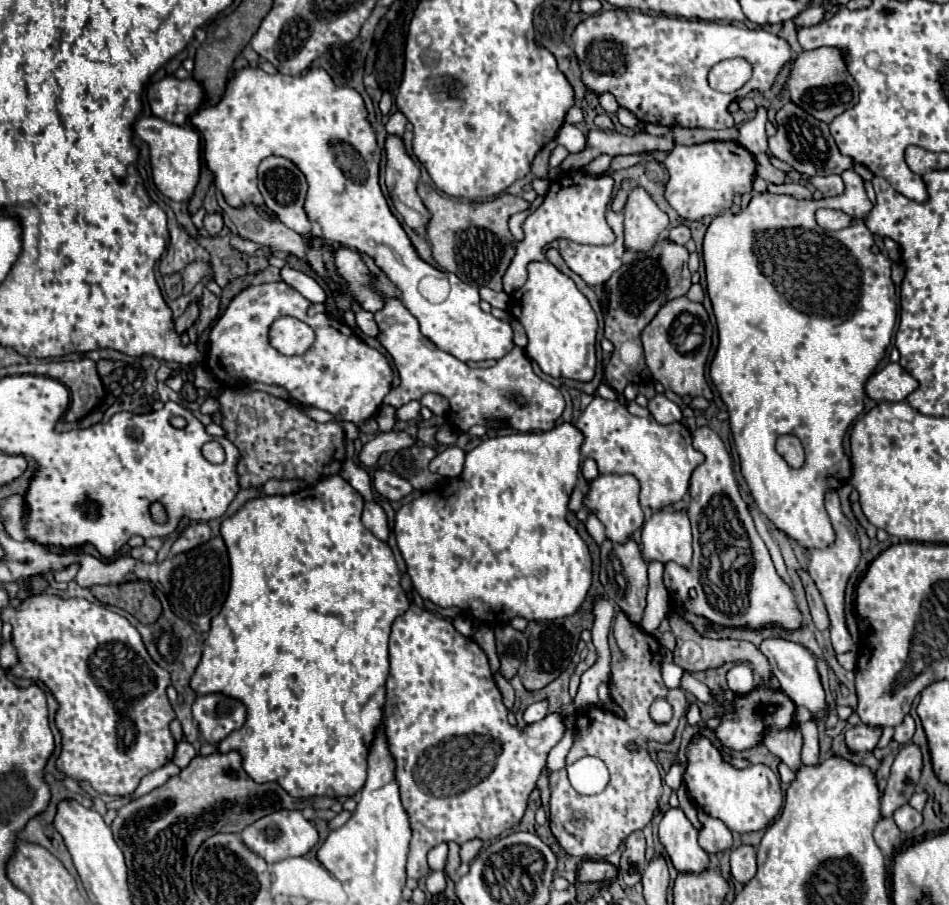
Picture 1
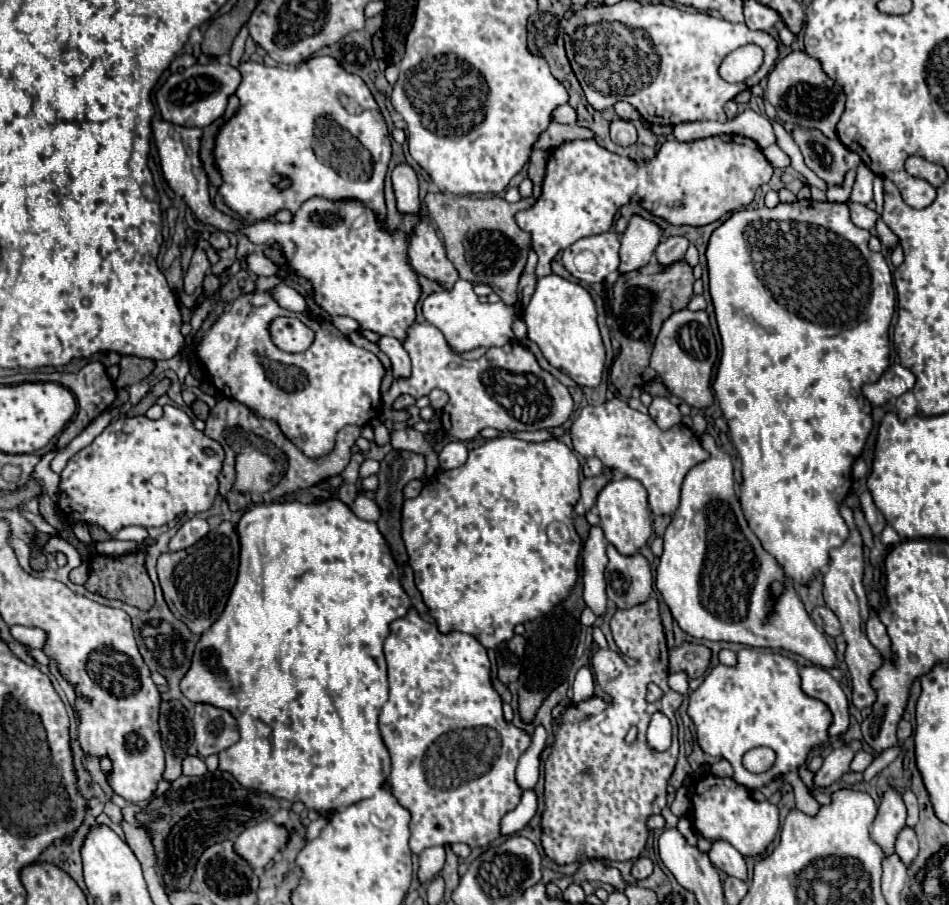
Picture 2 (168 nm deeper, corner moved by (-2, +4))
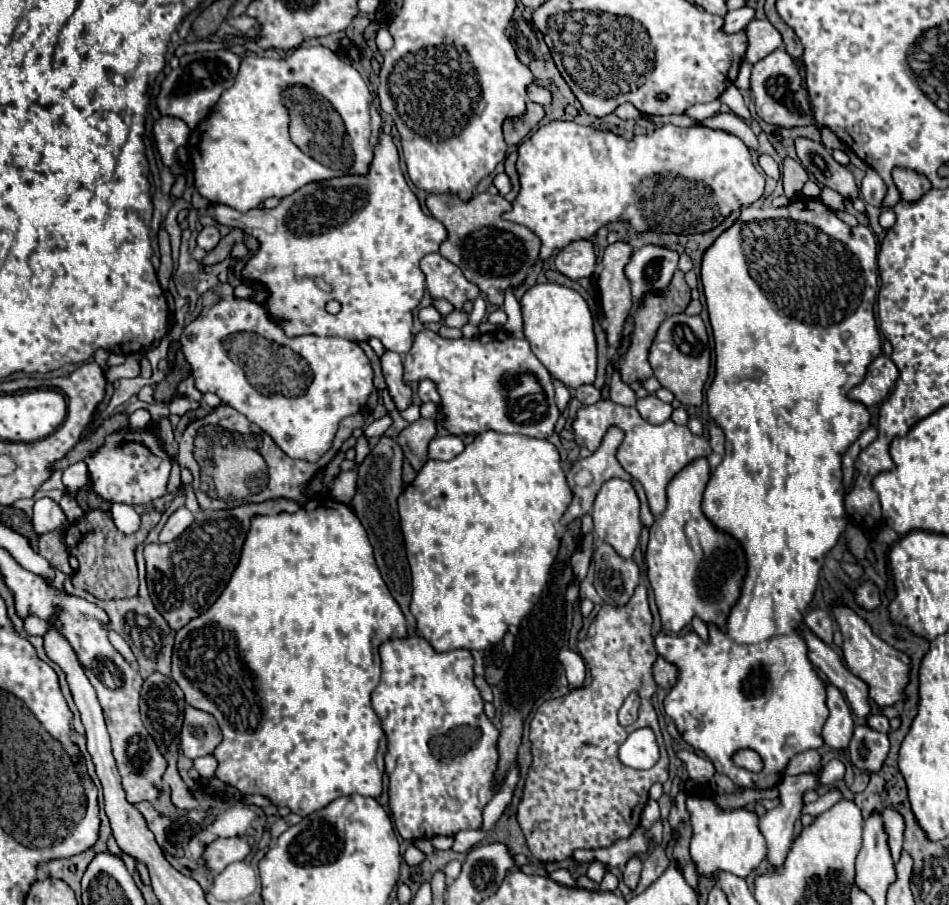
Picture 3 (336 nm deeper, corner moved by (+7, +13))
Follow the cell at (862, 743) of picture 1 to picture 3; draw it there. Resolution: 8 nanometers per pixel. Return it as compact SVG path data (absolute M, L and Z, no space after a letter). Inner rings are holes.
M785 775L783 781L777 785L779 793L781 793L781 803L777 805L777 809L771 809L771 811L765 811L763 815L759 815L759 831L763 831L763 837L765 837L765 843L767 843L767 861L769 861L769 867L773 869L781 869L783 867L783 859L787 857L787 851L791 849L791 843L795 839L795 821L799 819L799 813L803 809L803 793L809 791L809 789L815 789L817 787L817 779L819 775L797 775L797 777L791 777L791 775Z

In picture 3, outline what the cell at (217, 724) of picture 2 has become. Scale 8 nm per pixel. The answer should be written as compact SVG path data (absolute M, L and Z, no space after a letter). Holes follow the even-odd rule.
M195 707L185 709L185 723L181 729L181 749L185 757L197 759L211 755L221 743L221 731L213 715Z

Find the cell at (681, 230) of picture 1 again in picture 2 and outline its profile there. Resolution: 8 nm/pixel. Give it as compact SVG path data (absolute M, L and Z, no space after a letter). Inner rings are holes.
M670 236L670 238L666 238L666 240L662 240L658 244L656 258L658 258L658 262L662 262L666 266L666 264L672 264L676 260L682 260L686 248L688 248L688 238L684 238L684 236Z

